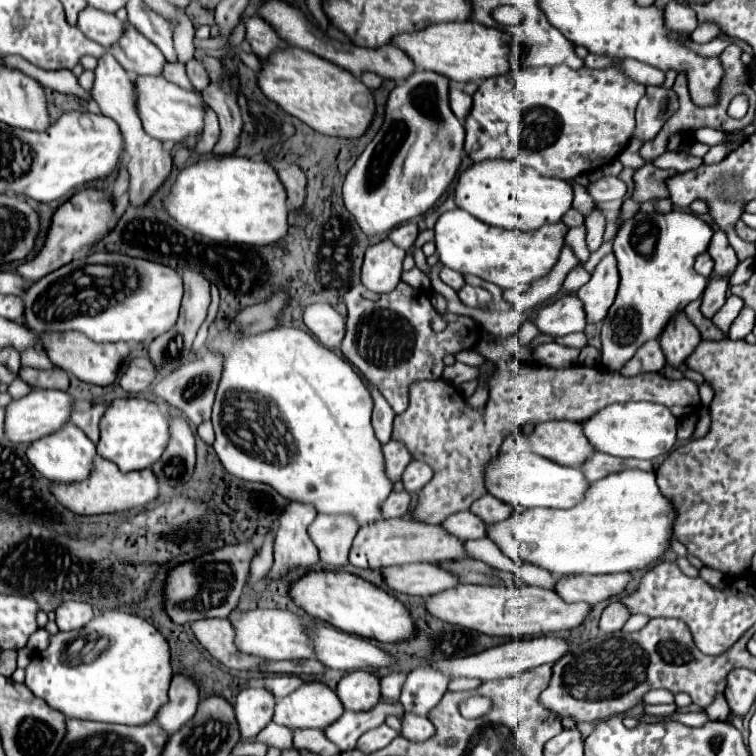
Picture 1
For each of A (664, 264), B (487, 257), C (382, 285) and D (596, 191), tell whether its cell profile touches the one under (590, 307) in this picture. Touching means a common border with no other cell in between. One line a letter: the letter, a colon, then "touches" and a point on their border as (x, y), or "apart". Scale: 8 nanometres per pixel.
A: touches (617, 287)
B: apart
C: apart
D: apart

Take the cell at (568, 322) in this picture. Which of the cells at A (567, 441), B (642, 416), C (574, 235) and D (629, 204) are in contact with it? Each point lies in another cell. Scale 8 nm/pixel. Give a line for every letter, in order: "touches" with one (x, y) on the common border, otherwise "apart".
A: apart
B: apart
C: apart
D: apart

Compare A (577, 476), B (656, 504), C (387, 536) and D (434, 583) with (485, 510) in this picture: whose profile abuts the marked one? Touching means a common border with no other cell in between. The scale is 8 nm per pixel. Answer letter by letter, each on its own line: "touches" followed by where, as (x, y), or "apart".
A: touches (503, 501)
B: touches (503, 519)
C: apart
D: apart

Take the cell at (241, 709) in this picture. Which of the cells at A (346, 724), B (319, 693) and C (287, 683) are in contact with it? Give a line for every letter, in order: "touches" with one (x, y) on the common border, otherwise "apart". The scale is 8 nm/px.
A: apart
B: touches (273, 710)
C: touches (268, 691)

